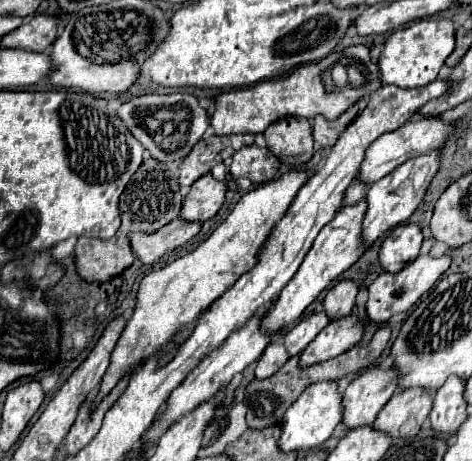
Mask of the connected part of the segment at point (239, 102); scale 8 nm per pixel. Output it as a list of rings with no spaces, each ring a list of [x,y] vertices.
[[[351,45],[339,53],[331,53],[325,59],[301,65],[293,69],[287,77],[271,79],[271,81],[261,81],[249,89],[239,89],[239,91],[229,91],[221,93],[215,97],[215,111],[211,115],[211,127],[215,129],[215,135],[233,135],[233,133],[263,133],[271,123],[285,119],[285,117],[305,117],[313,119],[315,115],[323,115],[325,119],[335,119],[347,107],[357,103],[363,95],[371,95],[375,89],[381,87],[381,79],[377,73],[377,65],[369,57],[369,49],[365,45]]]

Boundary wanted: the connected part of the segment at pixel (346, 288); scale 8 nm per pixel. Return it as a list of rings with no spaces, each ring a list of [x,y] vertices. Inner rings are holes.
[[[343,279],[335,287],[331,287],[325,295],[325,301],[323,301],[327,315],[331,319],[341,319],[341,317],[349,315],[355,305],[357,291],[359,291],[359,285],[349,279]]]

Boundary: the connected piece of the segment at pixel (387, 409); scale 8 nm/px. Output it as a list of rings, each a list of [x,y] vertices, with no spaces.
[[[399,389],[375,419],[375,427],[393,435],[393,439],[405,439],[417,435],[423,421],[433,407],[431,389]]]

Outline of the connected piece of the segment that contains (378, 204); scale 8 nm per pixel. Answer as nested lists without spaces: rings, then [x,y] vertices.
[[[441,147],[433,149],[431,153],[405,161],[395,171],[391,171],[389,175],[385,175],[383,179],[379,179],[377,183],[369,187],[369,195],[367,195],[369,209],[367,209],[365,225],[363,225],[363,241],[367,245],[373,245],[385,231],[393,229],[399,223],[405,223],[413,215],[413,211],[419,207],[419,203],[423,201],[427,193],[431,179],[439,171],[439,161],[441,161]]]

